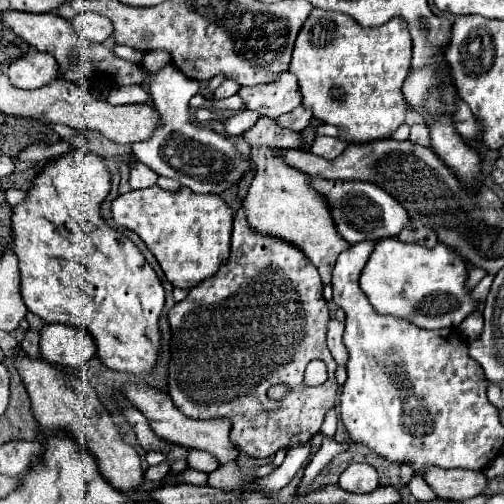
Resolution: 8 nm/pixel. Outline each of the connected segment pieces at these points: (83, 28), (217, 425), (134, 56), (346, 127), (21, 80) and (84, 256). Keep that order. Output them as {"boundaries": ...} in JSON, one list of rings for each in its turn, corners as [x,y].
{"boundaries":[[[[84,11],[82,15],[78,15],[72,21],[72,27],[82,39],[92,43],[102,43],[106,37],[112,35],[112,23],[106,17],[90,11]]],[[[130,383],[130,385],[124,385],[124,393],[126,393],[126,397],[130,399],[130,403],[132,403],[138,411],[142,411],[142,413],[146,415],[146,419],[148,419],[152,431],[154,431],[158,437],[162,437],[162,439],[166,439],[166,441],[170,441],[170,443],[176,443],[176,445],[184,445],[184,447],[192,447],[192,449],[206,451],[206,453],[214,455],[220,465],[226,465],[226,463],[232,463],[232,461],[238,459],[238,449],[234,447],[234,443],[232,443],[230,437],[228,437],[230,427],[228,427],[226,419],[194,421],[194,419],[182,415],[182,413],[174,407],[174,403],[172,403],[172,399],[170,399],[168,395],[160,395],[156,389],[148,387],[148,385],[134,385],[134,383]]],[[[116,45],[114,49],[114,55],[118,55],[120,59],[126,59],[126,61],[132,61],[132,63],[140,63],[140,59],[142,59],[142,51],[136,51],[136,49],[132,49],[132,47],[124,47],[124,45]]],[[[314,9],[306,19],[292,53],[290,73],[296,75],[302,107],[310,107],[314,119],[340,129],[340,139],[346,143],[368,143],[370,139],[388,139],[404,123],[408,103],[402,93],[402,83],[410,71],[412,41],[402,19],[390,19],[378,29],[362,29],[354,19],[334,11]]],[[[30,51],[18,61],[14,61],[6,69],[6,75],[10,83],[14,83],[20,89],[36,89],[56,79],[60,75],[60,67],[52,55]]],[[[78,149],[74,153],[66,153],[60,159],[56,159],[54,163],[50,163],[36,179],[34,179],[34,187],[28,191],[28,197],[24,203],[16,205],[12,209],[12,233],[14,233],[14,253],[20,259],[20,277],[22,277],[22,299],[28,307],[28,311],[36,313],[44,323],[66,323],[66,325],[80,325],[84,327],[96,343],[98,349],[98,359],[112,371],[116,373],[128,373],[128,375],[150,375],[158,361],[160,361],[160,349],[162,349],[162,335],[160,335],[160,315],[164,309],[164,289],[160,285],[158,275],[154,273],[154,269],[146,263],[144,255],[138,251],[138,247],[126,239],[124,235],[120,235],[116,229],[112,227],[102,227],[104,221],[100,217],[100,203],[104,201],[104,197],[110,191],[110,173],[104,167],[104,161],[86,149]]]]}

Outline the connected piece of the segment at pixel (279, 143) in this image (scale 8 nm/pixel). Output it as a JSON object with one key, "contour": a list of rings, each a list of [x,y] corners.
{"contour":[[[260,117],[248,131],[242,133],[242,139],[250,147],[268,145],[276,149],[296,149],[302,145],[298,133],[280,129],[278,125],[274,125],[274,119],[268,119],[268,117]]]}

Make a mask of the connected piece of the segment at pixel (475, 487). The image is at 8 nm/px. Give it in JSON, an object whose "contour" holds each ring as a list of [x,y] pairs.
{"contour":[[[426,467],[426,471],[422,471],[420,475],[440,499],[454,503],[462,503],[486,491],[486,477],[482,471],[476,473],[468,469]]]}

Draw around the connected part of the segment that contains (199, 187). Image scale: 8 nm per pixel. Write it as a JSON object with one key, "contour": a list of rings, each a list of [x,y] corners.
{"contour":[[[166,65],[158,75],[152,75],[150,79],[152,103],[162,115],[162,125],[148,141],[132,145],[132,155],[136,161],[148,165],[162,177],[170,177],[190,187],[194,193],[222,193],[250,173],[250,163],[236,153],[236,147],[228,141],[226,135],[196,127],[190,121],[188,101],[200,89],[198,81],[182,75],[174,69],[174,65]]]}

